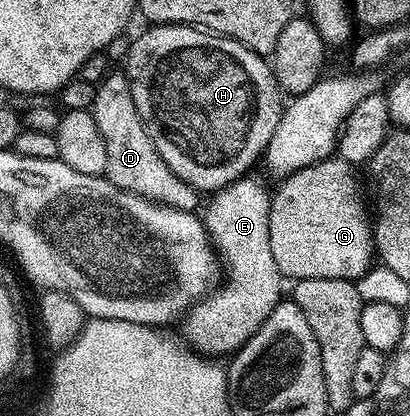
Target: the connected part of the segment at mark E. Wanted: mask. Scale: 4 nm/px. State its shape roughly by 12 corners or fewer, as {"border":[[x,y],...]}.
{"border":[[253,176],[202,221],[228,287],[190,316],[197,351],[245,346],[282,301],[272,194]]}

